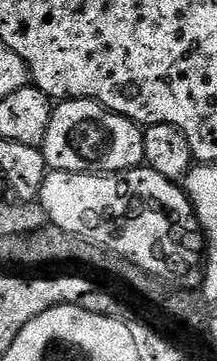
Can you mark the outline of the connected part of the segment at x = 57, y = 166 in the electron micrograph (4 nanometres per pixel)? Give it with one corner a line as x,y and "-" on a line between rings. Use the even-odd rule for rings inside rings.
88,99
59,101
48,123
48,135
40,146
47,170
69,173
123,173
144,162
142,129
124,115

